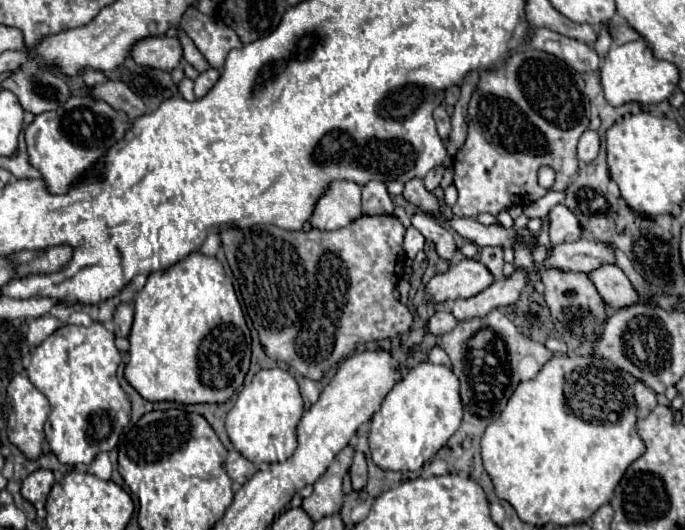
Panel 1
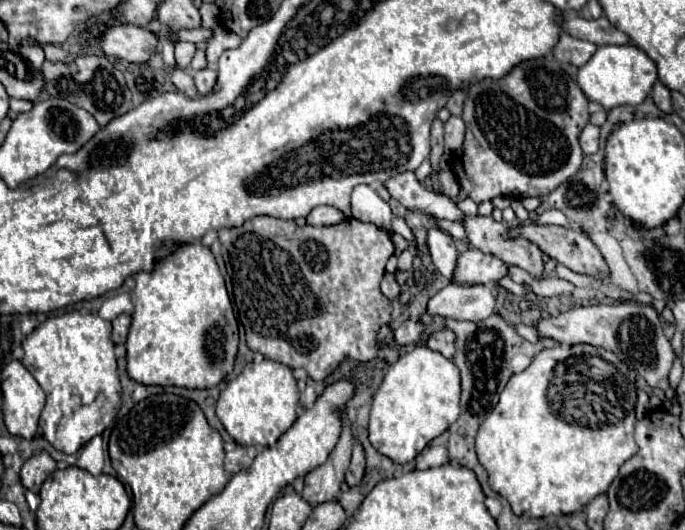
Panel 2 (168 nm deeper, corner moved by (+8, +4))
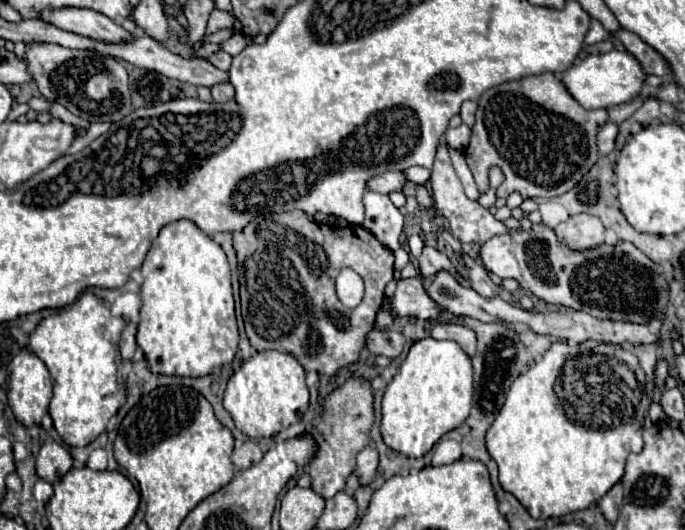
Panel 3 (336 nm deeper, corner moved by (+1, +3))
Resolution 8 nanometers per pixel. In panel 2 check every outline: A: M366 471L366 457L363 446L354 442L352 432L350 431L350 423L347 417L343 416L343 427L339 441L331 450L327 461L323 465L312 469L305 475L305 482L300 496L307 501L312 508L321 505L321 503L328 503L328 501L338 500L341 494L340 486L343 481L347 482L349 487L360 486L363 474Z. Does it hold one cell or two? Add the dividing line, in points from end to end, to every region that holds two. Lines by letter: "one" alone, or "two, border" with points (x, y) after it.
A: two, border (354, 442), (351, 447), (350, 461), (345, 471), (344, 480)

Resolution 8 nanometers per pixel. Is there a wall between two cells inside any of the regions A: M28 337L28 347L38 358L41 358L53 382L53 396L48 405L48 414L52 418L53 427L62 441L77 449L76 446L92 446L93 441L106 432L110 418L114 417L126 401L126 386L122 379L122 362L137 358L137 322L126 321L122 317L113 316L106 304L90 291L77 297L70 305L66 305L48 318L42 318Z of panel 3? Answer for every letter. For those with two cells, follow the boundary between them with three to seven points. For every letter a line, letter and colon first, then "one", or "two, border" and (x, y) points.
A: two, border (127, 321), (118, 341), (118, 349), (122, 361)

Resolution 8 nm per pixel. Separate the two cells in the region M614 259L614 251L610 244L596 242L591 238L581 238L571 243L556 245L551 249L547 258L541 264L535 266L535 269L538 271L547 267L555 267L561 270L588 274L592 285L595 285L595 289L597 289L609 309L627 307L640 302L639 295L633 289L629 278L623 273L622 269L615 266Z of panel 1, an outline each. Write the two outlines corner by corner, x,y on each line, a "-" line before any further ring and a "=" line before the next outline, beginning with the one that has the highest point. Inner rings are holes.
581,238
571,243
556,245
541,264
536,265
536,271
547,267
555,267
566,271
588,274
589,271
604,262
614,264
614,251
610,244
596,242
591,238
=
611,262
596,266
588,276
609,309
627,307
641,301
623,270

